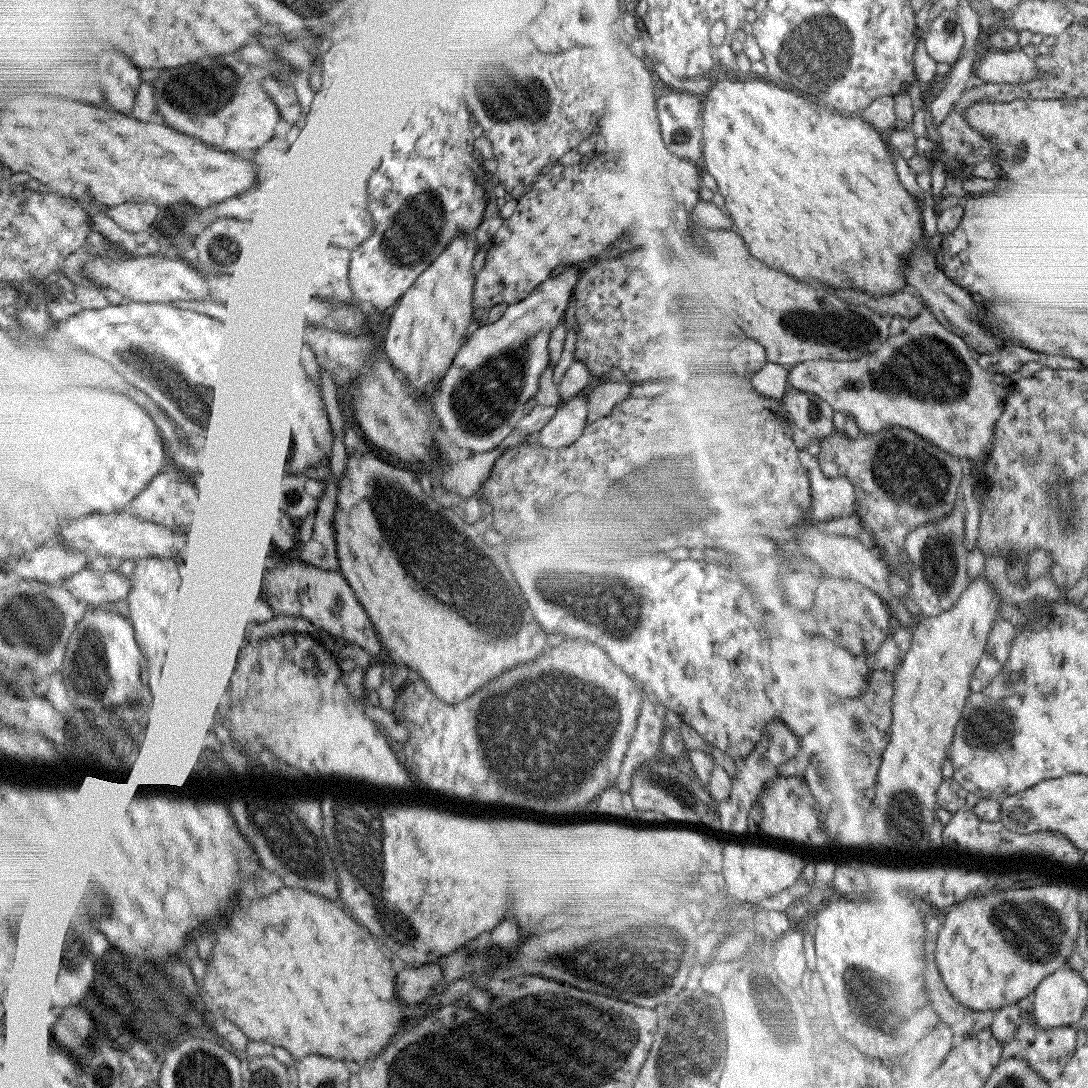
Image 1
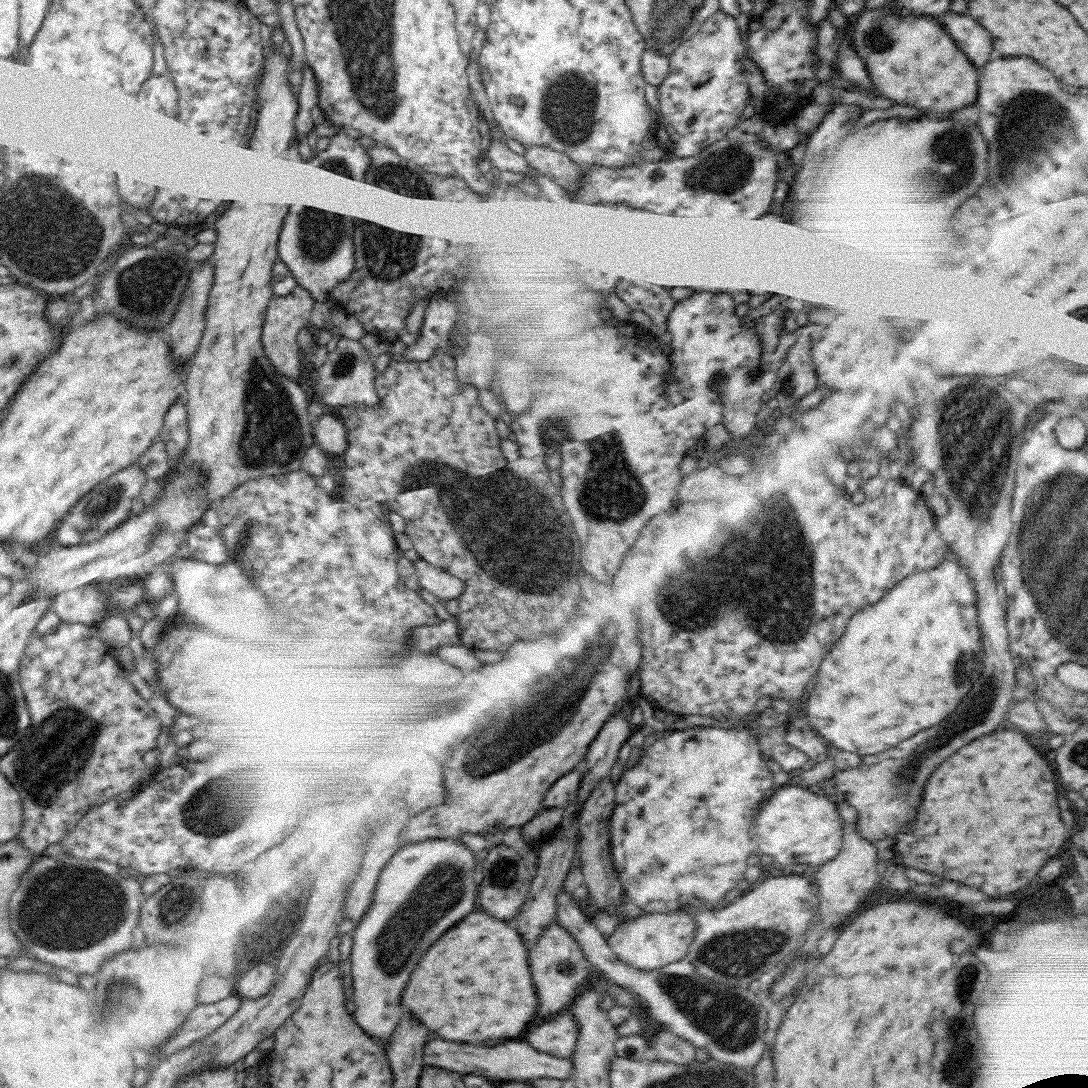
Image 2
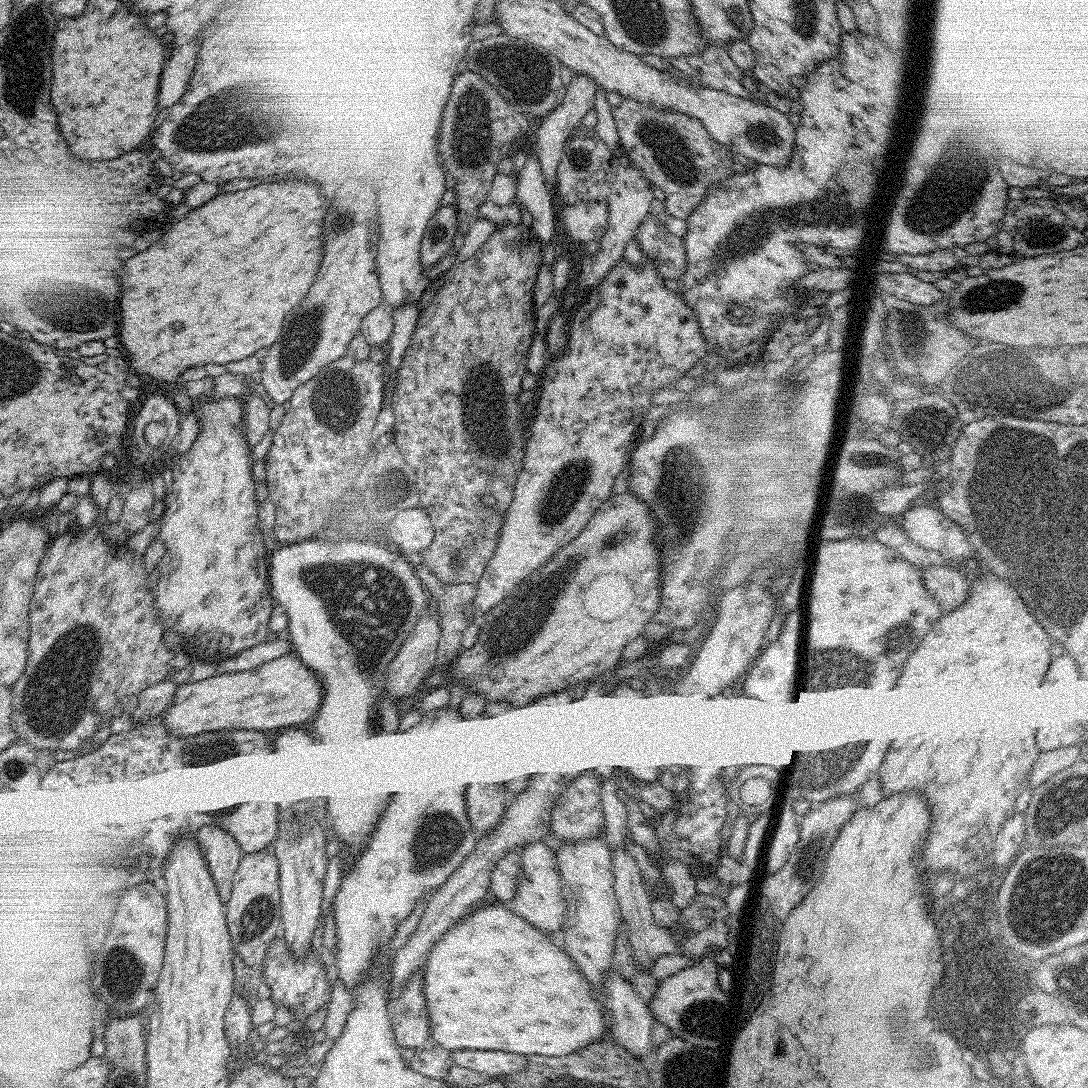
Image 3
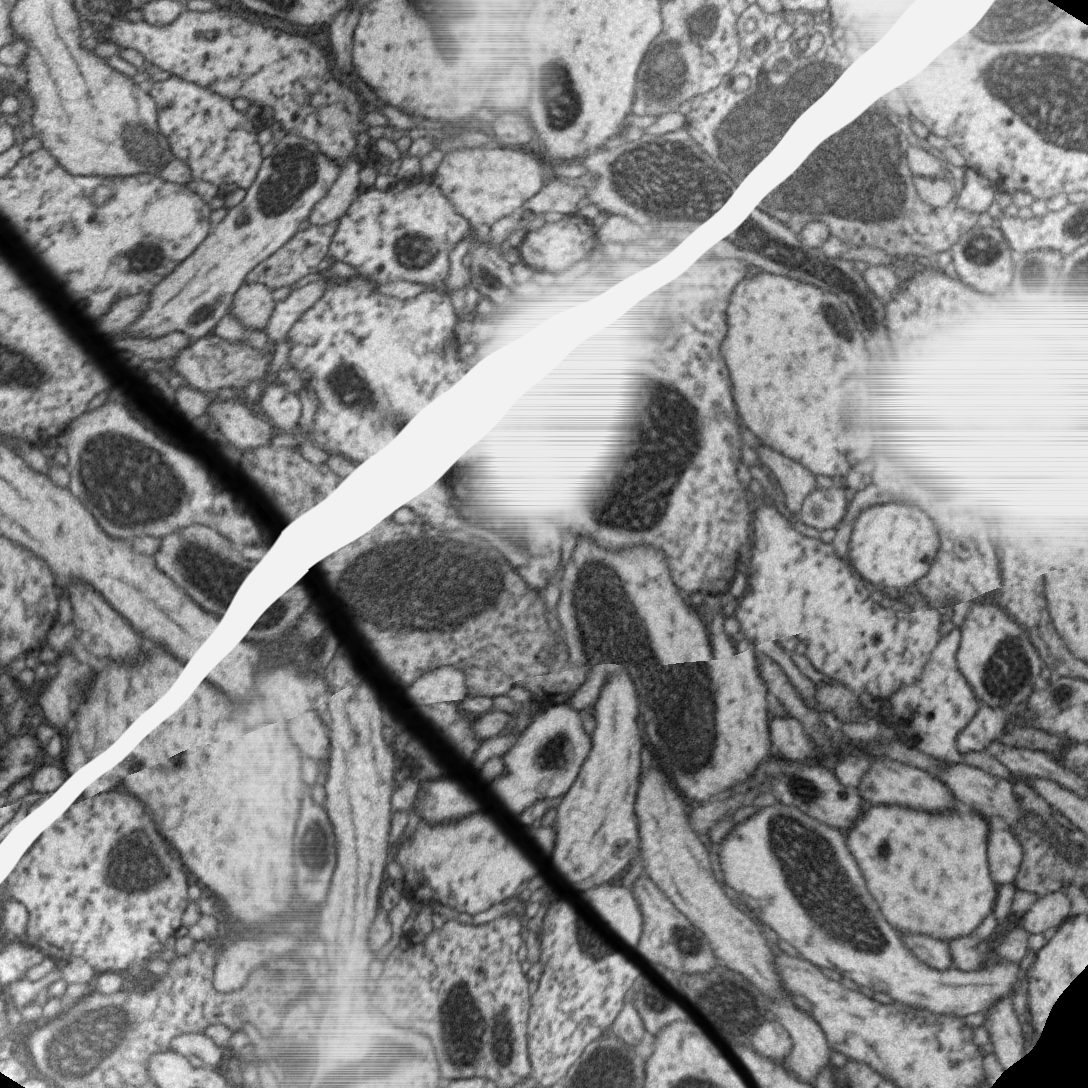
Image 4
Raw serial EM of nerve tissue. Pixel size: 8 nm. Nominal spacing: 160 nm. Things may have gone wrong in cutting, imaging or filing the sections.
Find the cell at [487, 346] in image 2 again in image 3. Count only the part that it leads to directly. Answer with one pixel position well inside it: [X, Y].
[551, 139]

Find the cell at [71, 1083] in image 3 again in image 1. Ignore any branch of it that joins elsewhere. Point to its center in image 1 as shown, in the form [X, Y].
[120, 82]

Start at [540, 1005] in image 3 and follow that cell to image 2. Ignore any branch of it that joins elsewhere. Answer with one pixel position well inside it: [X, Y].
[474, 985]

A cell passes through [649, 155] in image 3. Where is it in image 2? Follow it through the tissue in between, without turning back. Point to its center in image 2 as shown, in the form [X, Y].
[637, 293]

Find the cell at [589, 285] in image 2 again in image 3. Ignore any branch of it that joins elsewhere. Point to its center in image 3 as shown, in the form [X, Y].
[631, 198]

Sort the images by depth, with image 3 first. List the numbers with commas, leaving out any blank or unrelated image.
3, 1, 4, 2

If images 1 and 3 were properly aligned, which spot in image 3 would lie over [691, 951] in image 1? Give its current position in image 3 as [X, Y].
[907, 380]

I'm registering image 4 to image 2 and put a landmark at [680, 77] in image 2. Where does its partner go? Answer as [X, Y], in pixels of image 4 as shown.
[185, 153]

